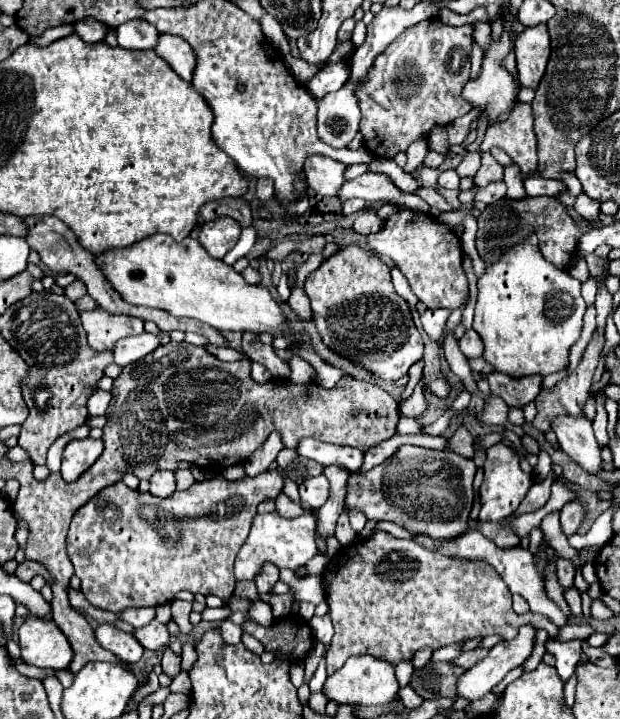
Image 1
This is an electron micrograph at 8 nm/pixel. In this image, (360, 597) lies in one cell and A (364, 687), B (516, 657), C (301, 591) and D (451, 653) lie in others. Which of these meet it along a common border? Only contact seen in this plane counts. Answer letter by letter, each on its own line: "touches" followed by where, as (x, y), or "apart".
A: touches (360, 655)
B: touches (520, 627)
C: touches (323, 588)
D: touches (449, 644)

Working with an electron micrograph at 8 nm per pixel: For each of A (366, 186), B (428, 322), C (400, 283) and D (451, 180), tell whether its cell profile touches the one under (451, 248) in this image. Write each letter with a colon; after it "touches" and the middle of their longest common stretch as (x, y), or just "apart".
A: touches (417, 210)
B: touches (439, 308)
C: touches (407, 281)
D: apart

